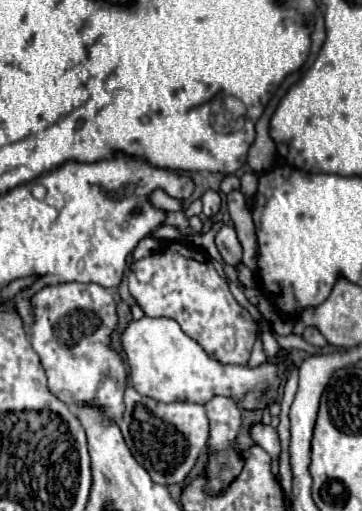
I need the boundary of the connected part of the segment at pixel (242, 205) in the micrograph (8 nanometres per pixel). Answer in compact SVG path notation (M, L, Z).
M232 191L230 195L226 195L228 201L228 213L234 221L234 229L238 233L244 257L242 261L246 263L246 267L250 267L252 271L256 271L256 233L254 233L254 223L252 223L252 215L246 209L246 199L240 191Z

